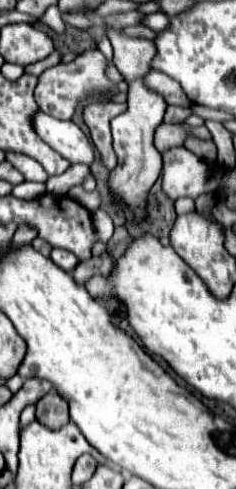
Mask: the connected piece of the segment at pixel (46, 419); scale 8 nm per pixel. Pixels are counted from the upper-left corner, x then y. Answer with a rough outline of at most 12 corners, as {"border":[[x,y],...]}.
{"border":[[55,390],[37,402],[37,420],[51,428],[69,422],[69,404]]}

